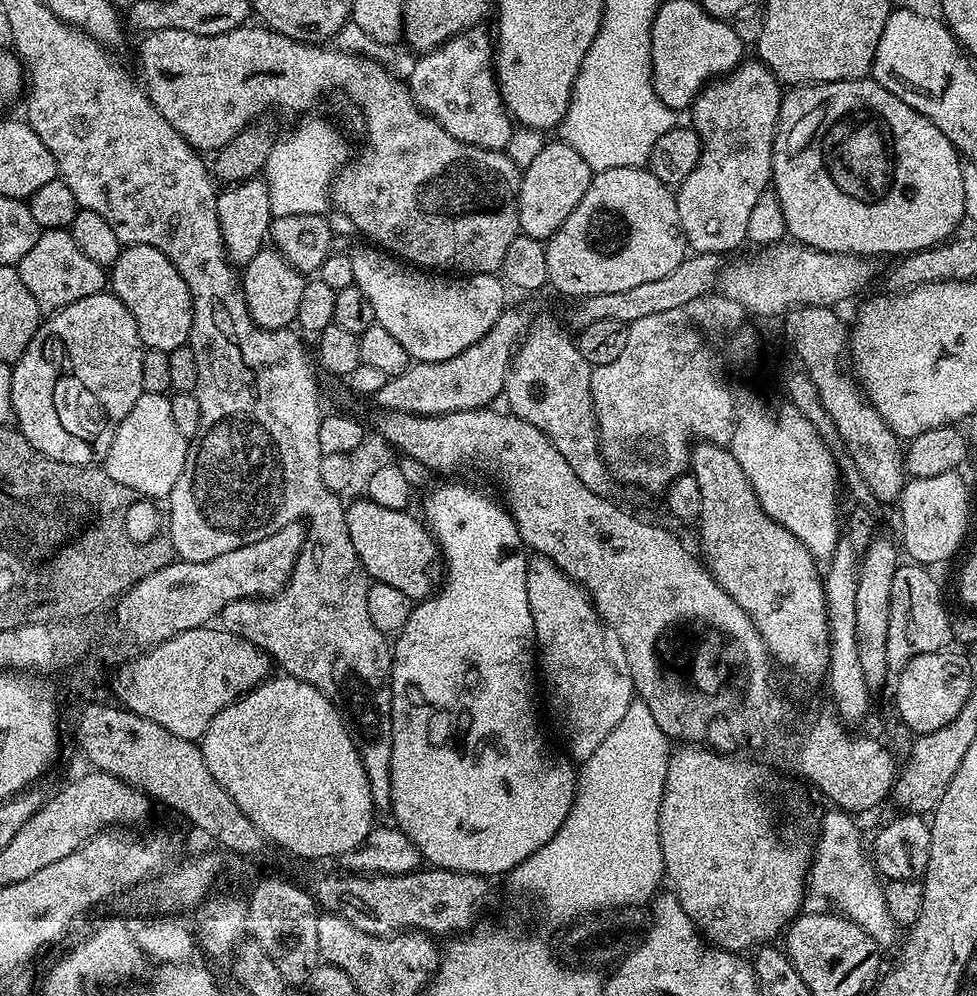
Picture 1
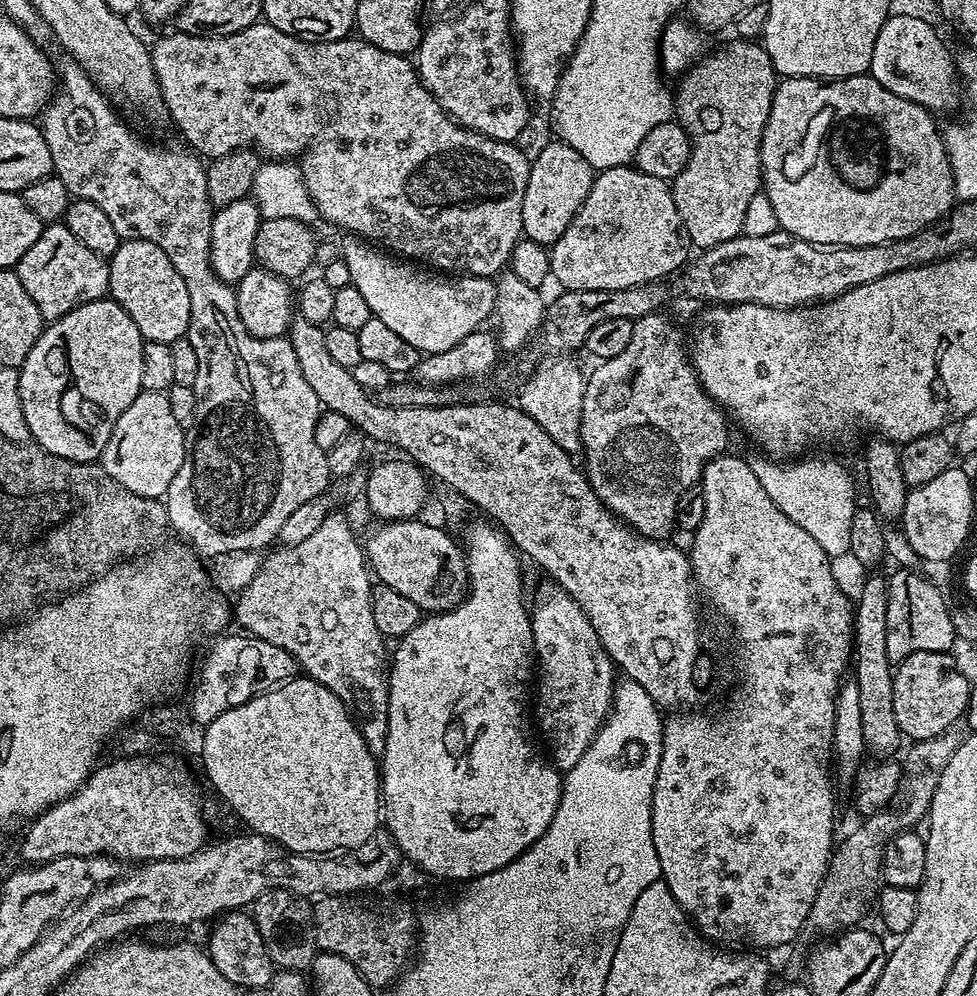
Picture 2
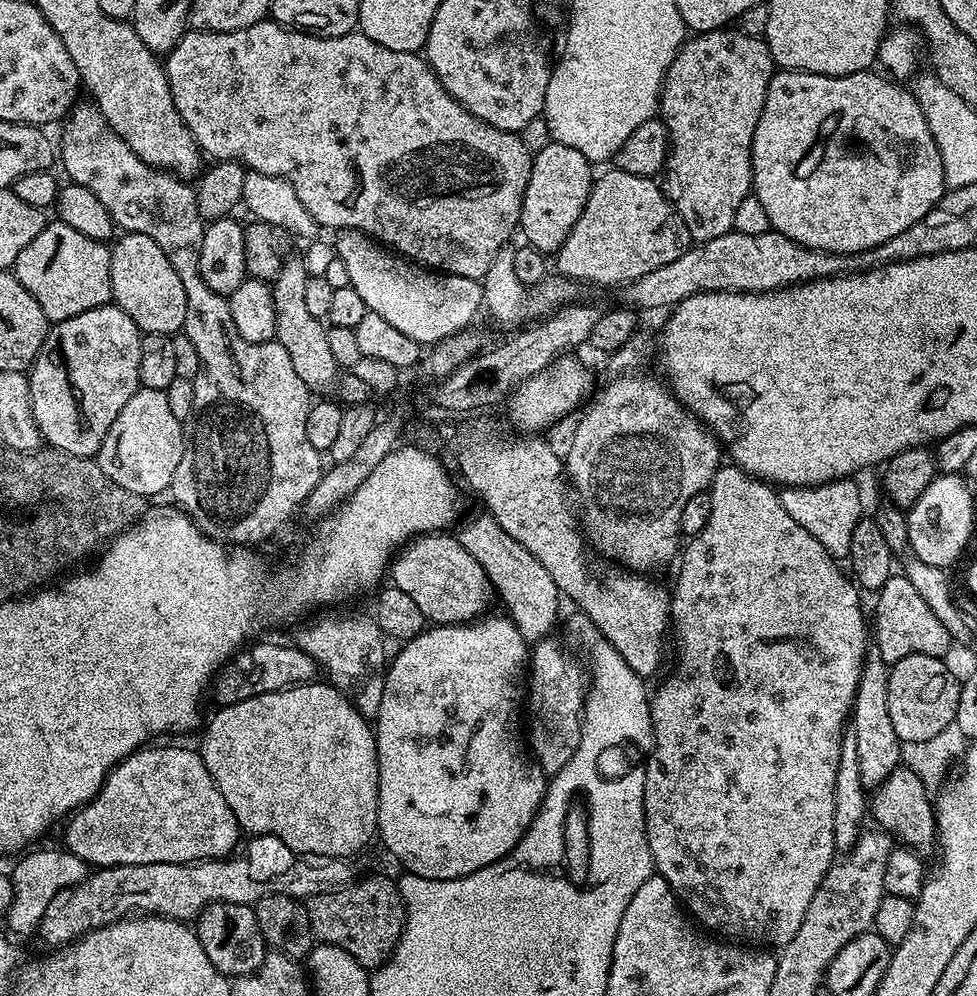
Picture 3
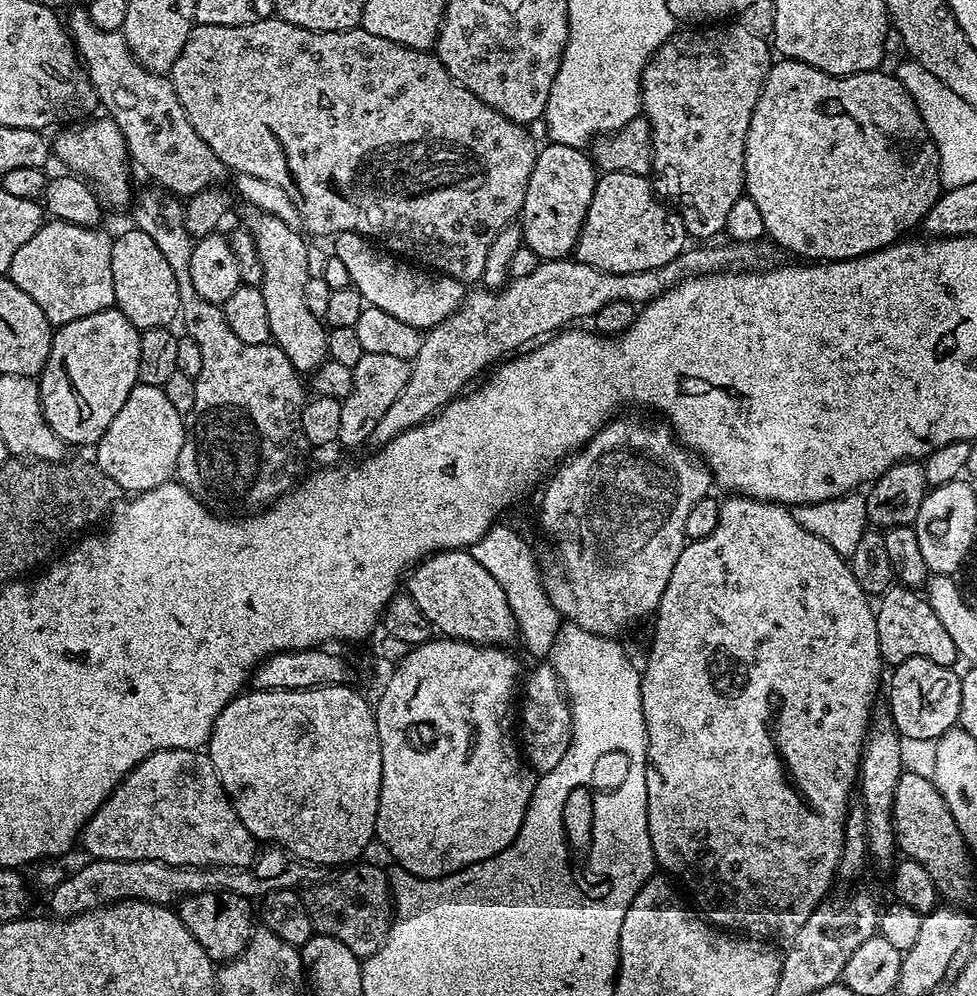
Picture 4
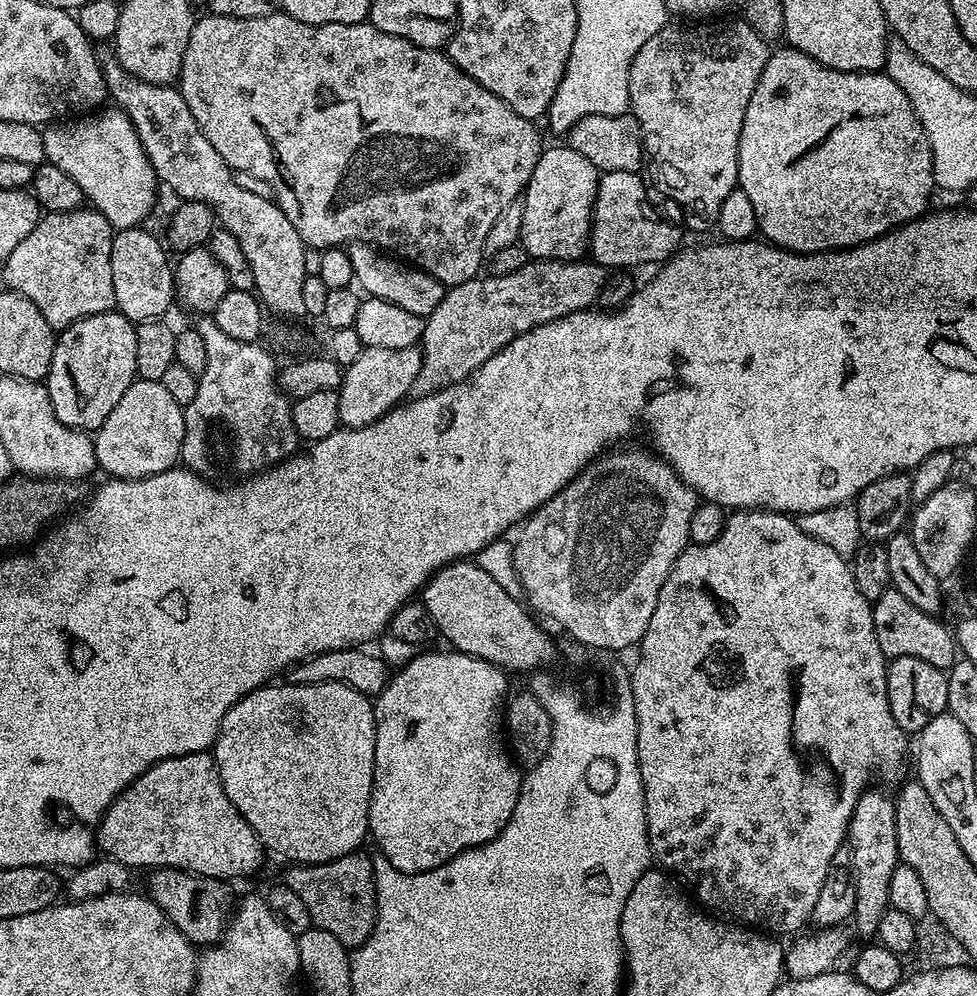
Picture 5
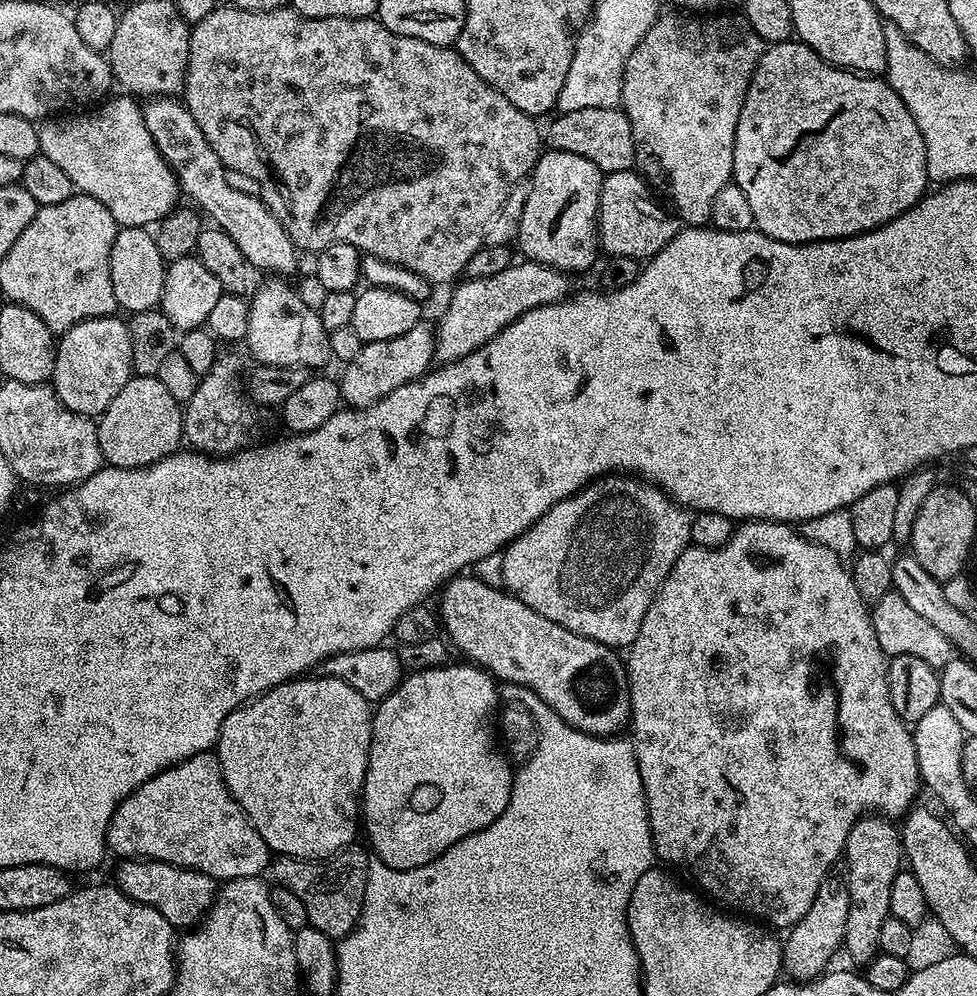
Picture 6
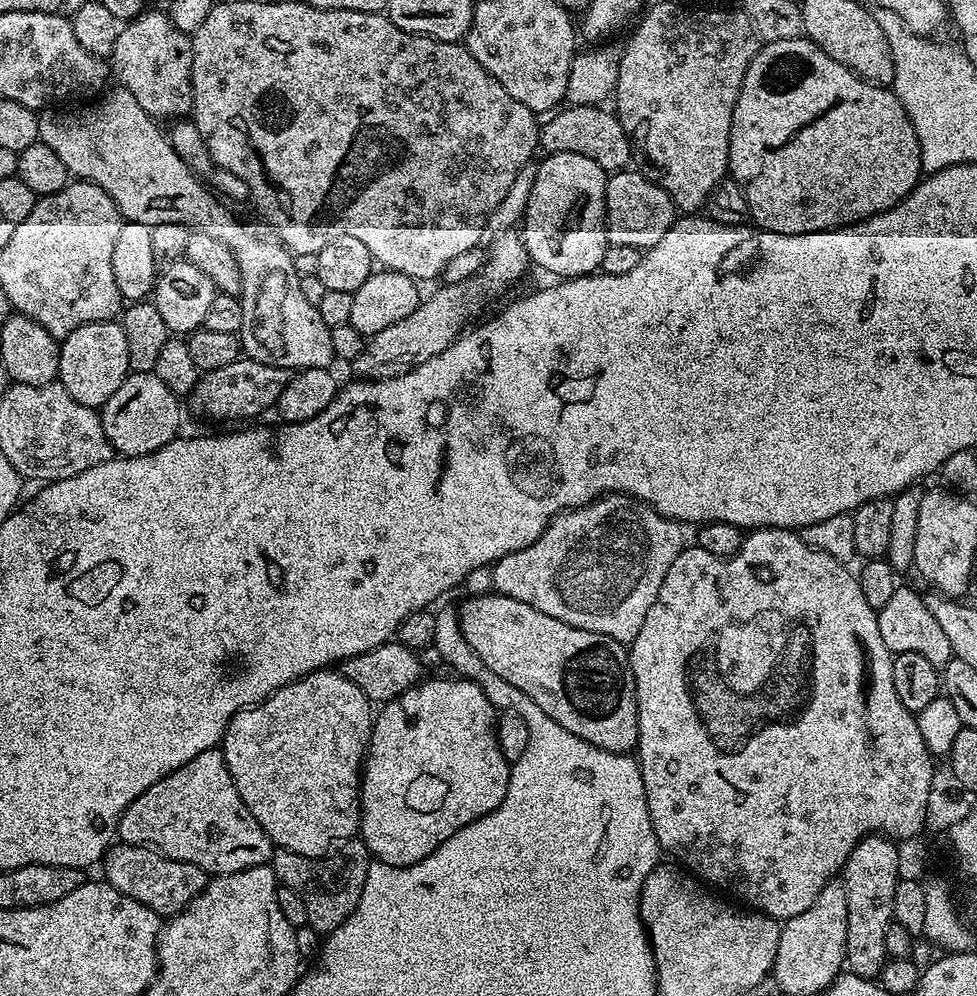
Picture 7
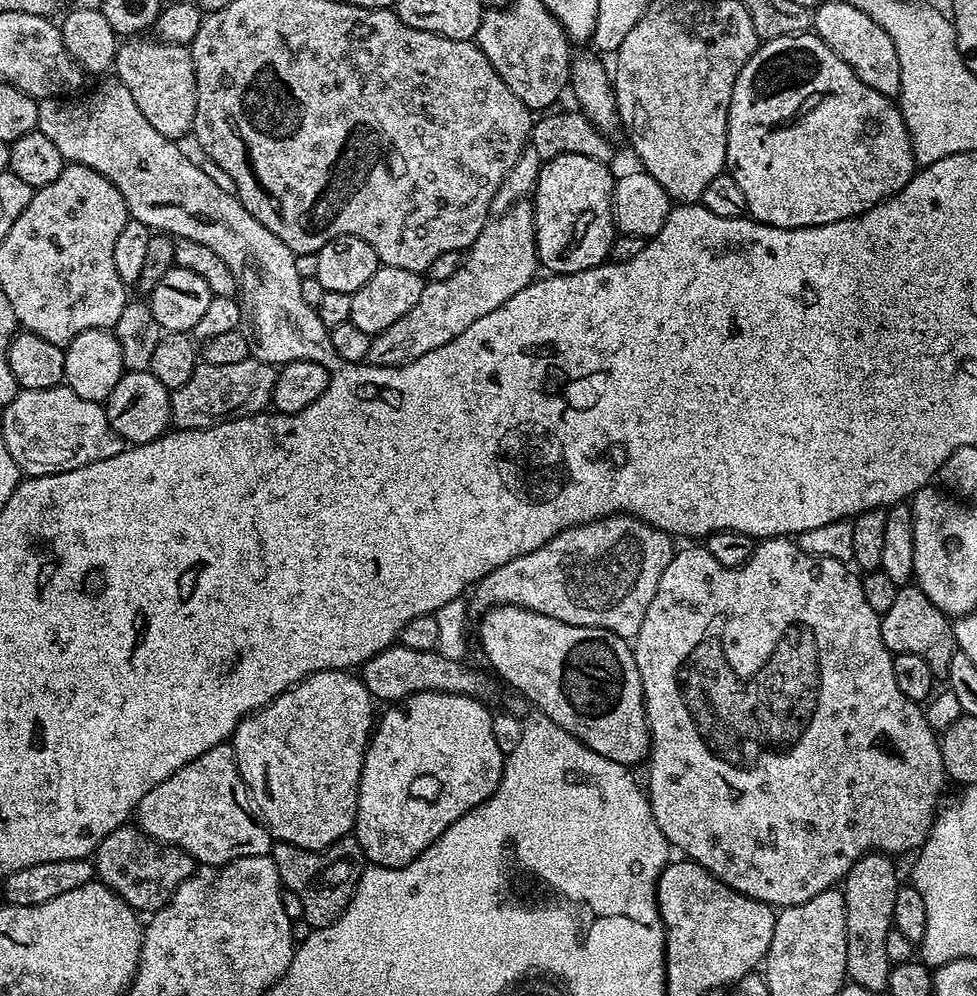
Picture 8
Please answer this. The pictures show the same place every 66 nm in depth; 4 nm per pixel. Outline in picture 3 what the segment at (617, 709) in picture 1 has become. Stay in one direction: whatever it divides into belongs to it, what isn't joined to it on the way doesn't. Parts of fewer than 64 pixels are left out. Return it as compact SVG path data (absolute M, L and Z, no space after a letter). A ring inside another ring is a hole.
M553 637L533 645L526 686L526 742L533 759L545 775L556 775L574 756L581 741L584 703L587 700L588 674L581 664L564 652Z

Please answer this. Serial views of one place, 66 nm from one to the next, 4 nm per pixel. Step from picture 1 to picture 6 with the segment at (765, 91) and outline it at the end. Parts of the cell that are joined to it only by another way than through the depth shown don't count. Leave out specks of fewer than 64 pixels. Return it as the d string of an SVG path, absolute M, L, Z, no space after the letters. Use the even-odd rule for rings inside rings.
M664 14L657 18L650 26L650 30L646 30L642 42L638 42L638 46L630 54L630 58L624 67L624 81L620 91L620 104L634 134L634 146L636 147L635 167L639 169L645 181L653 189L659 190L661 188L672 199L673 205L671 204L671 207L675 209L679 219L685 225L704 226L710 221L710 206L714 206L714 198L718 195L718 190L722 190L722 186L726 186L732 180L738 114L742 114L742 102L746 98L746 90L750 86L750 78L758 66L760 55L764 53L766 45L763 40L758 38L758 34L754 34L752 27L743 18L737 19L735 32L734 29L728 28L727 22L723 20L723 15L720 14L713 15L711 18L701 18L696 14L676 15L680 16L667 16L667 14Z

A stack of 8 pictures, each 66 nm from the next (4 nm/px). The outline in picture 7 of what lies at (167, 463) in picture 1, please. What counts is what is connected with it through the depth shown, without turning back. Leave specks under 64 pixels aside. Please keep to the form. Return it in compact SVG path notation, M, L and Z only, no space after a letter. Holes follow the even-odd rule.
M155 371L132 372L114 394L99 409L102 430L106 430L106 438L110 442L113 453L120 456L145 456L154 454L154 450L162 450L171 440L177 439L180 428L181 401L156 376Z

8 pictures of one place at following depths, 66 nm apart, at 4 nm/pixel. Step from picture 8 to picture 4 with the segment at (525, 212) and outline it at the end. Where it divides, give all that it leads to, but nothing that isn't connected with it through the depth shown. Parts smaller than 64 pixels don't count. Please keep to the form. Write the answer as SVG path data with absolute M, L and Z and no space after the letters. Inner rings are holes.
M365 352L352 368L353 388L342 400L342 422L338 426L338 441L348 448L356 448L359 444L368 444L374 434L374 426L378 426L378 418L386 414L387 408L398 398L398 393L412 373L409 361L394 358L394 354L370 354Z

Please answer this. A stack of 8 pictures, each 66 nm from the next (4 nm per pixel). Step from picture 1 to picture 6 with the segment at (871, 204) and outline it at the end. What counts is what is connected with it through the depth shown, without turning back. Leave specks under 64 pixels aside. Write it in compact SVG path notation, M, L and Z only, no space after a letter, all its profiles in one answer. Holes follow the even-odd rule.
M795 38L765 47L764 53L760 55L758 66L750 78L750 86L746 90L746 98L742 102L742 114L738 114L732 180L750 202L755 231L787 244L818 244L822 240L845 240L848 236L857 236L881 228L903 212L911 210L930 188L926 170L926 142L922 142L918 122L910 118L910 110L906 110L902 98L898 98L895 90L888 85L887 79L877 78L872 74L857 74L847 68L835 68L814 50L810 50L810 46Z

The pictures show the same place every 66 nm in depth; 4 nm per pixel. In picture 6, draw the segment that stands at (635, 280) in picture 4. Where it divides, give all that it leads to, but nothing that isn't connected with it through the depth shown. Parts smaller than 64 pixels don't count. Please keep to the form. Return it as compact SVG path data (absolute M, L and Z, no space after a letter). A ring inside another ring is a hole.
M525 259L523 263L513 262L506 270L502 270L502 274L494 274L490 278L465 279L464 284L455 285L457 288L453 290L452 297L440 316L440 325L437 323L434 328L435 359L441 365L453 364L466 354L478 350L522 314L538 306L556 304L559 300L568 299L569 273L545 264L537 264L534 260Z

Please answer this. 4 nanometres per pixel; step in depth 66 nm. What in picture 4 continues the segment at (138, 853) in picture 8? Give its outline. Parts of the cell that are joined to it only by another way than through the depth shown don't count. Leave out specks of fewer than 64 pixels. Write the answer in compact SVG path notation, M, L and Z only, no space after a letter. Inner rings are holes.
M213 890L198 896L183 897L178 904L178 915L186 930L194 934L202 950L206 950L213 962L236 959L248 947L248 940L254 931L253 901L238 895L237 892Z

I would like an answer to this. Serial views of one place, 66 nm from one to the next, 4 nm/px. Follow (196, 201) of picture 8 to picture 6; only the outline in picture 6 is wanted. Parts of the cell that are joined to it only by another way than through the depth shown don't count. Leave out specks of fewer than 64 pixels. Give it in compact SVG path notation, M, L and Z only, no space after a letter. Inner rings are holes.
M119 94L120 96L114 98L115 96L109 97L106 101L103 101L100 105L96 107L82 110L79 112L70 112L67 114L60 114L41 123L39 127L39 153L44 155L50 160L50 162L55 162L63 171L65 171L66 176L70 178L73 187L85 196L90 196L97 198L98 201L102 202L106 206L107 210L110 212L111 216L115 218L117 225L119 227L125 228L141 228L155 225L159 223L160 220L164 219L169 212L173 211L177 204L179 203L178 198L181 197L180 185L177 182L176 175L173 174L172 168L169 167L167 163L161 157L160 151L153 144L153 138L150 136L150 132L146 129L145 118L143 114L143 109L141 105L128 94ZM272 278L266 284L257 285L249 299L250 317L247 327L245 347L256 360L257 365L272 367L305 366L320 370L331 363L332 351L329 346L328 332L322 326L319 311L309 308L300 294L282 278Z

